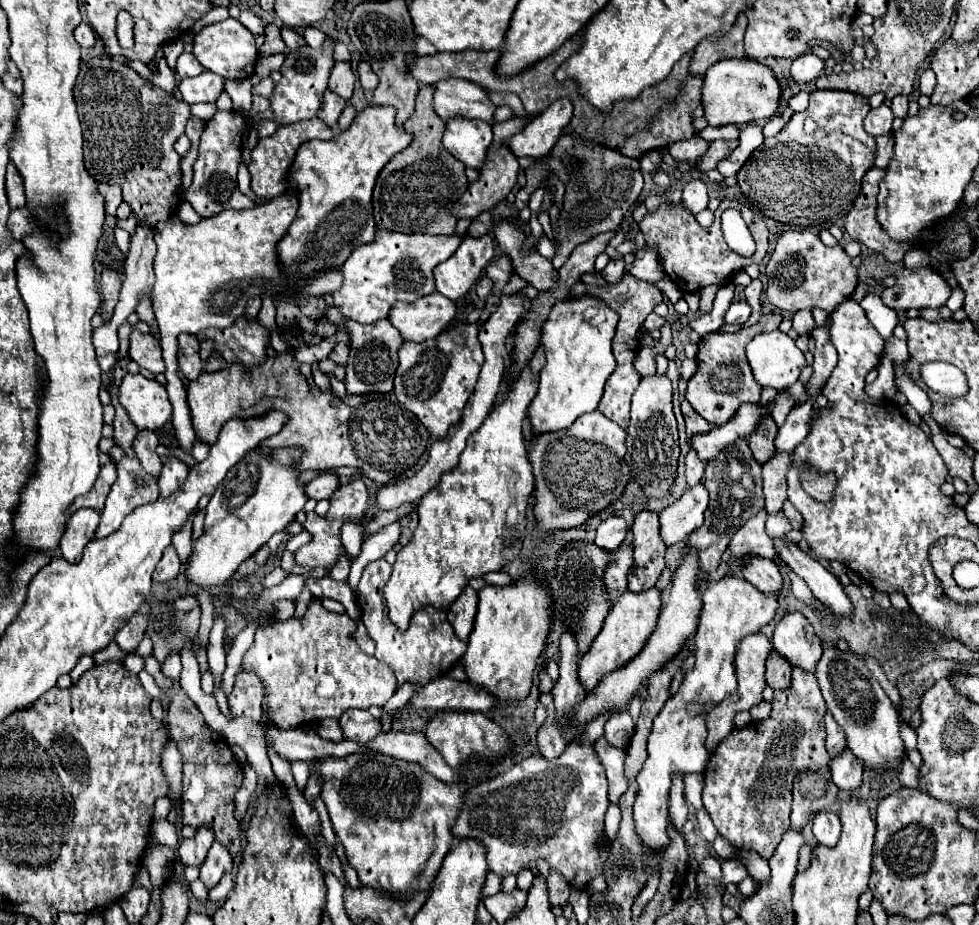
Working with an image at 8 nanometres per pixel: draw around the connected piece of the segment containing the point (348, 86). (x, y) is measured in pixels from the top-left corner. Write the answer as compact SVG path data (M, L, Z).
M334 62L328 88L336 92L338 96L342 96L344 100L350 100L352 90L354 90L354 74L350 68L350 62Z

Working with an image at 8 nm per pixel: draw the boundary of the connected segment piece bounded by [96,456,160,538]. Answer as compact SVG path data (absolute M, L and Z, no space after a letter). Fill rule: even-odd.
M124 456L118 466L118 480L114 482L106 506L102 510L102 520L96 530L96 538L104 538L112 532L116 532L122 524L122 520L136 508L148 502L154 502L158 492L158 480L154 476L148 476L144 468L140 468L140 462L134 458Z

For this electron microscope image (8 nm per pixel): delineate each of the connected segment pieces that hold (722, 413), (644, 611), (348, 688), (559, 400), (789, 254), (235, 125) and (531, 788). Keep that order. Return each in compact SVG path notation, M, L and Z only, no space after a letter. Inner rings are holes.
M768 312L762 314L758 324L748 326L740 332L728 334L728 332L712 332L702 336L702 340L698 342L698 370L696 374L688 380L688 392L686 398L692 404L692 408L710 424L722 424L726 420L730 420L736 412L736 408L742 402L758 402L760 400L760 384L756 384L750 364L746 360L746 344L760 332L770 332L776 330L782 322L782 314L778 312Z
M650 588L644 592L624 592L622 596L618 596L614 600L600 634L592 642L588 654L584 654L580 658L578 676L580 676L580 682L584 684L586 692L592 690L606 672L618 670L624 662L632 660L640 652L640 648L644 646L644 642L648 640L648 636L654 628L654 622L658 620L660 604L662 604L662 600L660 600L658 588Z
M312 598L308 604L306 614L298 618L290 618L286 622L272 620L268 626L260 626L260 632L256 632L254 644L248 648L242 660L244 672L254 672L266 686L266 700L264 700L264 712L270 722L274 722L278 728L298 728L298 726L314 726L316 722L324 718L340 718L348 708L360 708L368 710L370 706L384 706L392 694L396 692L396 676L394 672L378 662L374 656L368 656L360 650L356 638L356 624L348 614L334 614L328 612L320 598Z
M596 296L568 298L552 306L540 338L546 348L546 364L540 370L538 394L528 406L528 420L536 434L568 428L578 416L596 410L604 382L616 366L610 348L616 324L616 312Z
M786 232L780 236L776 250L766 264L766 296L768 302L784 312L798 312L798 310L812 310L822 308L832 312L840 302L852 296L858 286L858 268L852 266L850 256L846 250L836 246L824 246L822 240L810 232ZM800 260L802 260L802 282L800 282Z
M218 110L204 126L202 138L200 138L200 150L198 150L198 160L194 162L194 178L190 188L184 192L184 200L192 204L192 208L202 216L210 218L222 210L246 210L254 208L256 202L248 196L244 196L236 188L236 172L242 162L242 142L248 132L250 122L234 112L234 110Z
M604 714L588 722L584 726L584 740L580 740L580 744L576 744L576 740L570 740L564 754L554 762L548 762L536 754L512 764L506 772L500 772L472 788L452 828L454 836L480 840L488 848L488 868L500 876L518 874L522 866L530 866L530 862L536 862L538 856L562 872L572 888L584 888L592 878L604 874L604 870L610 866L608 842L604 838L604 814L608 808L608 796L604 764L600 764L600 758L594 754L594 744L604 734L604 722L608 716L610 714Z

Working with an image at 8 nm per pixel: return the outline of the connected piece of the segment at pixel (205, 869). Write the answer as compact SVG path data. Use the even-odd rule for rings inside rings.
M214 842L202 868L200 868L200 878L206 884L206 888L214 888L220 878L232 870L232 856L228 852L228 848L224 848L224 844Z

